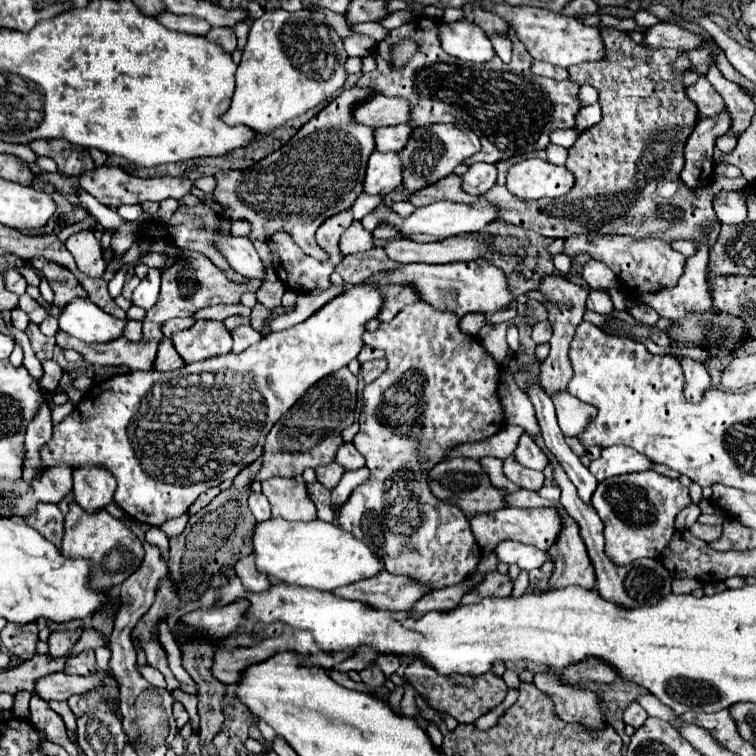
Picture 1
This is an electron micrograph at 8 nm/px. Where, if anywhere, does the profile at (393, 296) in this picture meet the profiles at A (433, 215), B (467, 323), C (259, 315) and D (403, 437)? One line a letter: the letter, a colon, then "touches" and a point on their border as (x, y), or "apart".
A: apart
B: apart
C: apart
D: touches (399, 311)

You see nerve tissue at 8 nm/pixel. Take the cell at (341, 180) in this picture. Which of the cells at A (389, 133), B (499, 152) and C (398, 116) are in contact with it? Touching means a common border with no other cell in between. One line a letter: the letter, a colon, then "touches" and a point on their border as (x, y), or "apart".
A: touches (373, 139)
B: touches (369, 87)
C: touches (357, 104)

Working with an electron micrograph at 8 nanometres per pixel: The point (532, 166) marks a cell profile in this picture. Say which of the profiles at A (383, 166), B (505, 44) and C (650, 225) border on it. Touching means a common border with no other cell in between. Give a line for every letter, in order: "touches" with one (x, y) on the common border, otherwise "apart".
A: apart
B: apart
C: touches (545, 196)

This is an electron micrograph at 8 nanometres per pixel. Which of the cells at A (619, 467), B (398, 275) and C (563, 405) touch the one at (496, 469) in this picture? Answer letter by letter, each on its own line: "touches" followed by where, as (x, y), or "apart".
A: apart
B: apart
C: apart

